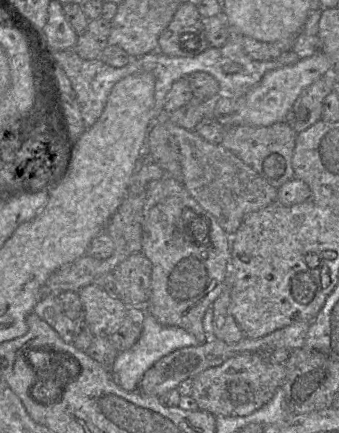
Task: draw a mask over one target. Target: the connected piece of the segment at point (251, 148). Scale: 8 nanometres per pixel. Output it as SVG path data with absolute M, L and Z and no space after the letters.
M285 121L270 126L241 124L227 127L220 144L255 170L270 185L279 189L294 178L292 159L296 136L297 133Z

